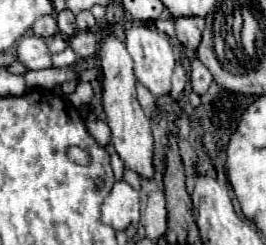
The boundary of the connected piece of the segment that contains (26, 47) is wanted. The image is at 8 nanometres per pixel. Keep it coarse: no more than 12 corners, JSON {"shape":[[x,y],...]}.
{"shape":[[28,34],[16,58],[28,70],[52,66],[44,38]]}

